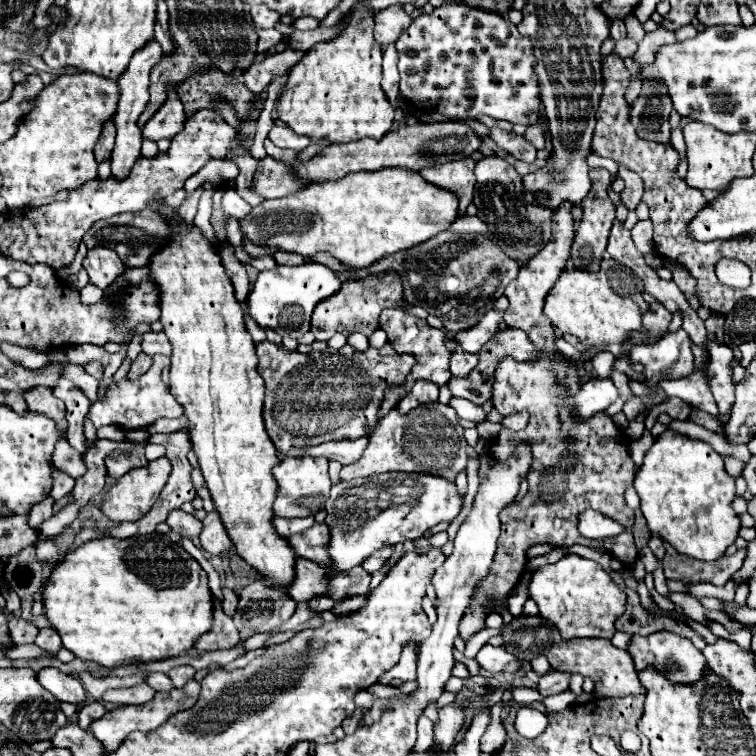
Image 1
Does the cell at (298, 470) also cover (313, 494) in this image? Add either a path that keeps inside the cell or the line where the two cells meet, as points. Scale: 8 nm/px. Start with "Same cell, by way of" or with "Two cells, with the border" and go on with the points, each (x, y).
Same cell, by way of (306, 483)

